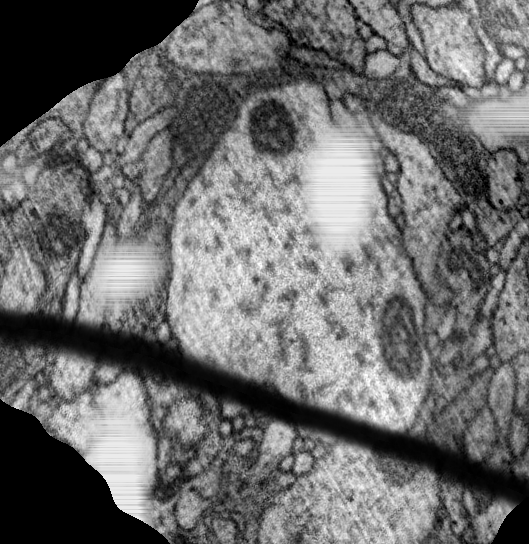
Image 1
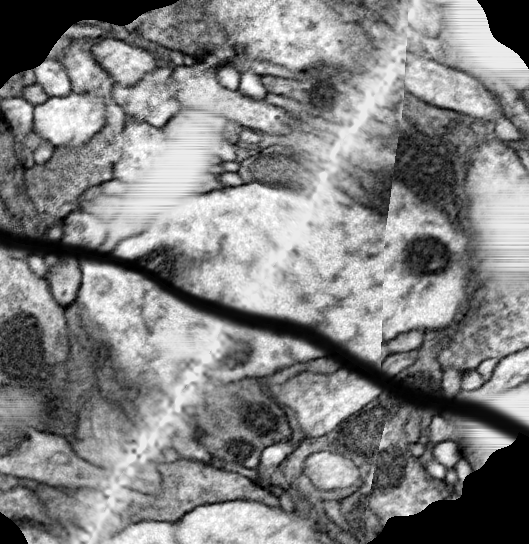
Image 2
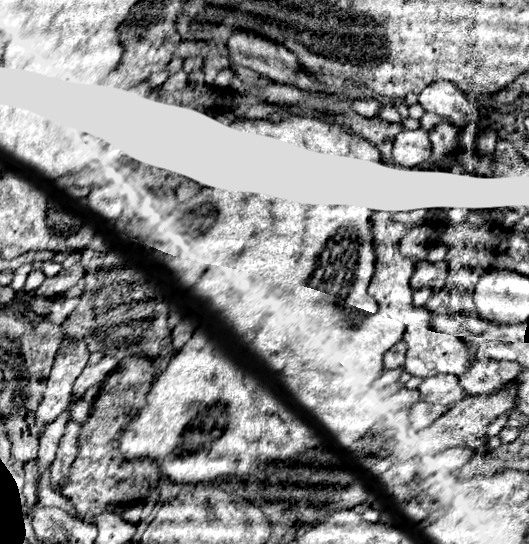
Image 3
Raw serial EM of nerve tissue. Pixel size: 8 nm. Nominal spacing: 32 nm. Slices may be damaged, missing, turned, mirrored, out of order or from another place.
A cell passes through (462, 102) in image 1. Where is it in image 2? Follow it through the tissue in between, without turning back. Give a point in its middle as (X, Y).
(412, 425)

